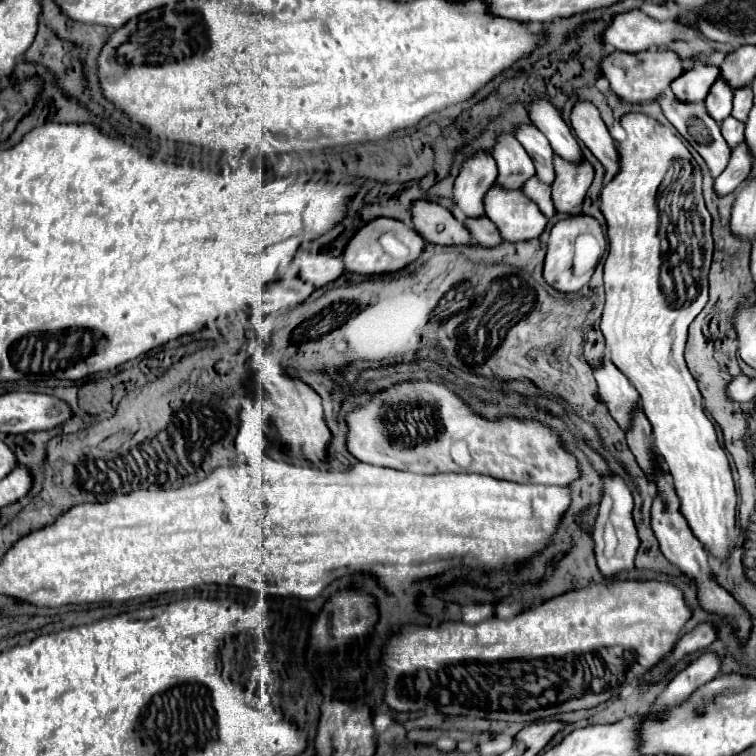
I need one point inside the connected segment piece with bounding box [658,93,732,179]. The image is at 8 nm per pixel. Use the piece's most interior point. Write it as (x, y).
(693, 123)

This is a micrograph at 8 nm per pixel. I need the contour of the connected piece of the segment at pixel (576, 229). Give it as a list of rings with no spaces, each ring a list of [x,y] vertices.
[[[586,215],[564,219],[550,231],[550,243],[544,261],[544,281],[560,293],[578,293],[590,281],[590,273],[582,277],[572,275],[574,241],[582,233],[592,233],[600,243],[604,243],[600,223]]]

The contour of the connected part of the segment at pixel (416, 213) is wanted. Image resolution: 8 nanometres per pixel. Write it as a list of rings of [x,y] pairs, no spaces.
[[[416,201],[412,205],[412,225],[424,241],[436,245],[474,245],[468,229],[454,219],[454,215],[438,203]]]

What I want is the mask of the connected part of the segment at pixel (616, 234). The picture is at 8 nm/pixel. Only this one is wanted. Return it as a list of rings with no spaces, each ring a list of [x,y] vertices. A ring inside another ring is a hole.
[[[628,113],[628,115],[622,117],[620,125],[626,131],[626,141],[620,143],[620,171],[608,183],[608,187],[602,193],[602,213],[606,217],[606,227],[608,227],[606,235],[608,235],[608,245],[610,245],[608,257],[606,257],[606,263],[604,263],[606,305],[604,305],[604,313],[602,313],[602,321],[600,321],[600,323],[604,323],[602,333],[604,333],[604,339],[606,339],[606,349],[608,349],[610,361],[628,377],[628,381],[640,393],[642,409],[644,409],[646,417],[652,423],[654,447],[664,457],[664,461],[668,465],[668,471],[672,475],[672,485],[676,487],[676,495],[680,499],[680,513],[688,521],[688,527],[692,527],[692,533],[702,543],[702,547],[706,547],[708,555],[716,557],[722,565],[730,565],[730,547],[736,541],[736,535],[734,535],[734,531],[736,531],[736,489],[734,489],[734,481],[732,481],[732,473],[730,473],[726,453],[718,445],[714,425],[712,425],[712,421],[706,417],[706,413],[702,409],[702,395],[698,391],[698,385],[692,379],[692,375],[688,373],[688,367],[684,363],[684,345],[686,345],[688,325],[694,321],[694,317],[702,311],[702,307],[708,301],[708,269],[710,269],[710,261],[712,261],[712,235],[710,235],[712,217],[710,217],[710,213],[708,213],[708,209],[704,205],[704,199],[702,199],[702,173],[700,173],[698,163],[694,161],[694,157],[690,155],[690,151],[682,143],[682,139],[676,137],[668,127],[660,125],[656,119],[646,117],[642,113]]]

